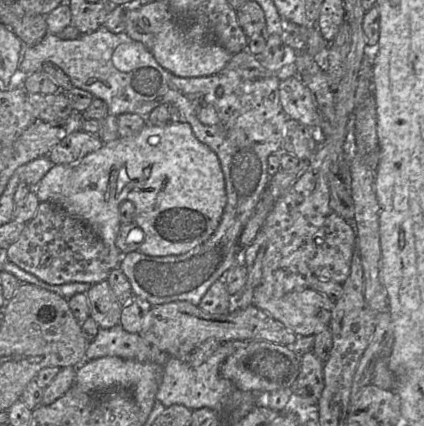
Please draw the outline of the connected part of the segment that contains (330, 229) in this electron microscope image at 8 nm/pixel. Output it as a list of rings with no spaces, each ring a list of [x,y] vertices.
[[[332,212],[317,233],[316,245],[316,253],[308,262],[312,274],[322,280],[343,284],[357,250],[354,226]]]

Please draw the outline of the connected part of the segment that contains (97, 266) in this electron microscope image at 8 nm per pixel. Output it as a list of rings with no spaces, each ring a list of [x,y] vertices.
[[[39,201],[35,216],[6,250],[6,255],[8,261],[51,285],[71,282],[95,285],[107,281],[111,272],[109,251],[101,239],[83,221],[50,201]]]

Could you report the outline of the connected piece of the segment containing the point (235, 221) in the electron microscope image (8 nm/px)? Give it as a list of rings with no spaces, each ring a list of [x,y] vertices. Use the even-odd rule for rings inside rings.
[[[63,2],[60,6],[52,10],[48,15],[46,15],[46,21],[49,33],[42,39],[42,41],[34,46],[24,46],[24,55],[19,65],[20,73],[28,76],[32,73],[41,70],[44,63],[47,62],[53,63],[59,68],[61,68],[67,74],[74,87],[85,90],[90,94],[92,94],[95,98],[103,100],[108,106],[108,113],[114,116],[119,116],[120,114],[124,113],[138,114],[142,118],[144,118],[145,122],[147,122],[149,114],[157,106],[161,104],[174,106],[179,110],[180,114],[185,119],[185,121],[190,124],[196,138],[205,145],[207,145],[209,148],[211,148],[218,156],[224,175],[227,202],[220,223],[215,232],[205,242],[194,247],[193,249],[189,250],[184,254],[168,255],[168,256],[149,256],[137,250],[122,256],[121,262],[118,266],[128,278],[131,284],[133,295],[147,300],[152,306],[166,304],[175,301],[187,301],[193,305],[198,306],[201,302],[201,299],[214,282],[216,282],[219,279],[223,280],[226,272],[229,269],[231,269],[232,267],[236,266],[239,263],[242,263],[242,252],[245,248],[242,248],[240,246],[239,239],[248,220],[254,214],[256,206],[260,201],[261,196],[270,180],[270,175],[267,172],[268,157],[273,154],[284,152],[281,150],[284,139],[284,125],[286,121],[291,118],[286,115],[280,103],[279,85],[281,81],[276,77],[270,77],[264,80],[250,80],[248,78],[243,78],[240,74],[231,69],[223,69],[220,73],[212,76],[200,76],[200,77],[175,76],[171,72],[164,69],[157,62],[153,54],[141,42],[133,40],[127,33],[125,33],[125,31],[117,34],[112,33],[105,27],[105,25],[101,26],[94,32],[81,34],[81,36],[77,39],[73,40],[61,39],[57,35],[72,23],[71,10],[68,3]]]

